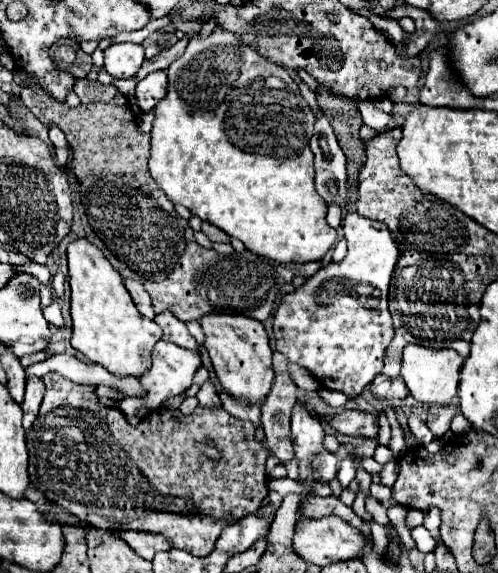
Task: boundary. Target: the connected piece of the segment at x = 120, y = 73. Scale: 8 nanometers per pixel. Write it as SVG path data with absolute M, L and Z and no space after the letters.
M112 44L104 50L104 68L114 78L134 78L142 62L142 44Z

